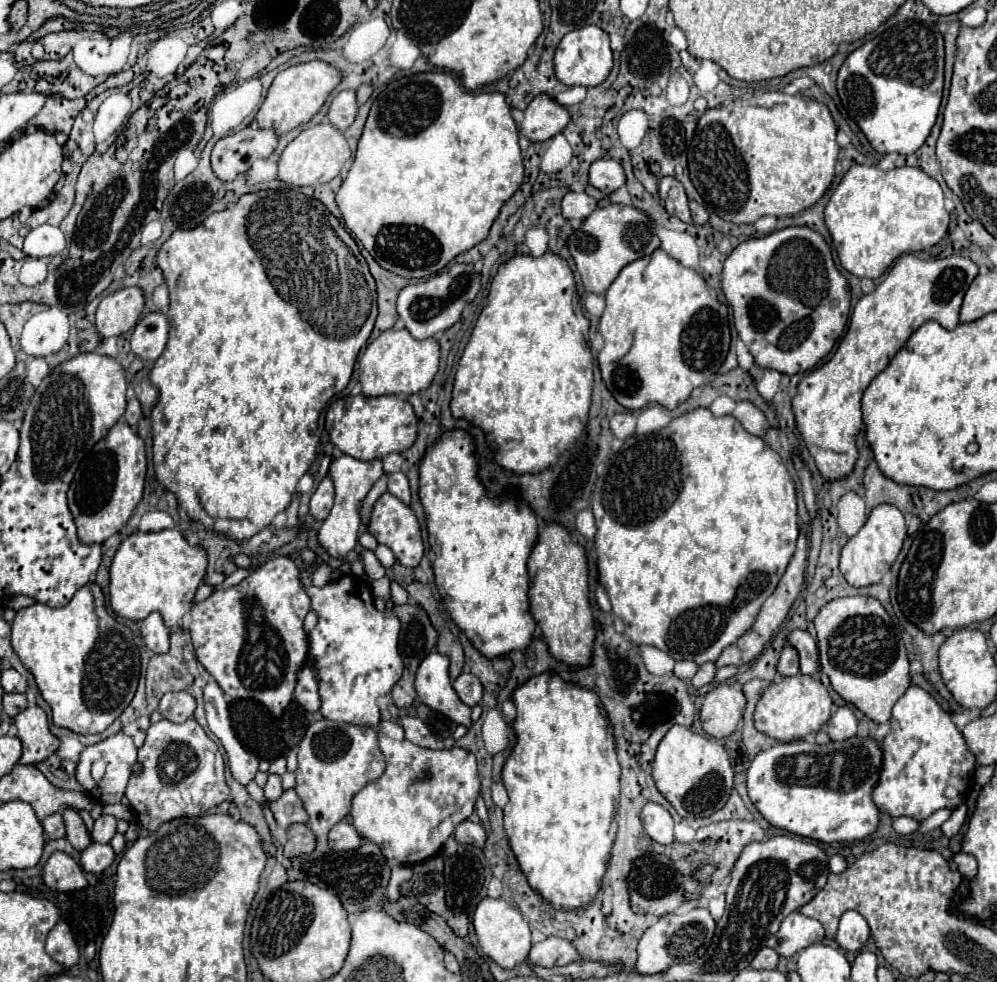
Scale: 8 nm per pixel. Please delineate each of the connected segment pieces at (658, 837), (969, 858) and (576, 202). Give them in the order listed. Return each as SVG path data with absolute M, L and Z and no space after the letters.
M647 803L641 811L641 821L647 835L653 841L661 845L673 843L673 819L671 819L671 813L663 805Z
M957 853L957 855L953 855L953 861L957 863L961 875L965 875L968 880L970 880L971 877L975 877L975 873L977 873L978 870L978 864L973 855L969 855L969 853Z
M569 191L569 193L563 197L561 209L563 209L563 217L585 221L585 219L597 209L597 199L589 197L585 191L581 191L581 193Z

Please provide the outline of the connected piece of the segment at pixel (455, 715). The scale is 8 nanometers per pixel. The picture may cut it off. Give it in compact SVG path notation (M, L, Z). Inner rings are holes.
M431 651L419 665L415 677L415 689L419 699L431 709L447 715L451 721L469 727L471 707L461 703L449 677L449 659L437 651Z

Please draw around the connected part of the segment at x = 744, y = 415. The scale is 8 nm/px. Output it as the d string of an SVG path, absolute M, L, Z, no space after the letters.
M739 401L735 411L733 411L733 417L751 433L751 435L757 435L757 437L765 437L765 431L769 429L769 423L767 423L767 417L765 413L755 407L751 401Z

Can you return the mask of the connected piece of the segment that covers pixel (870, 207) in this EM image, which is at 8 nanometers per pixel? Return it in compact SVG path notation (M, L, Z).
M853 165L825 207L825 225L843 269L857 277L877 279L897 257L937 245L947 233L949 213L943 207L939 183L921 169L881 171L879 167Z

